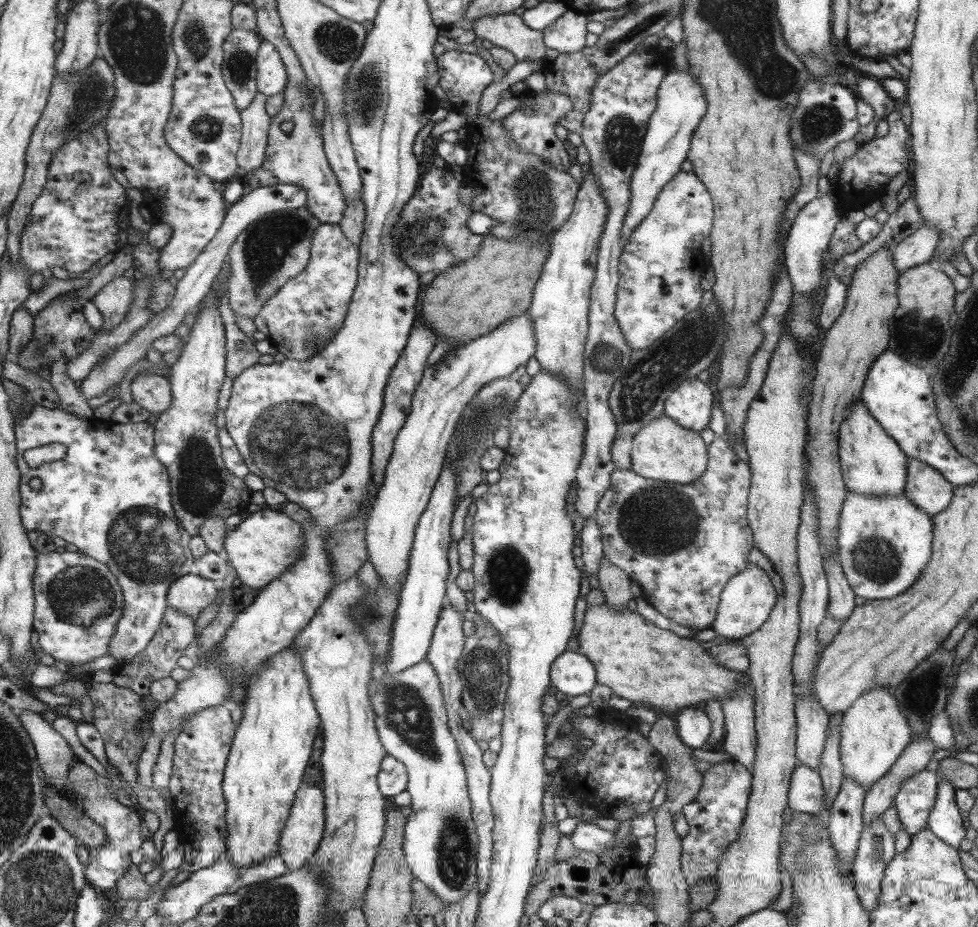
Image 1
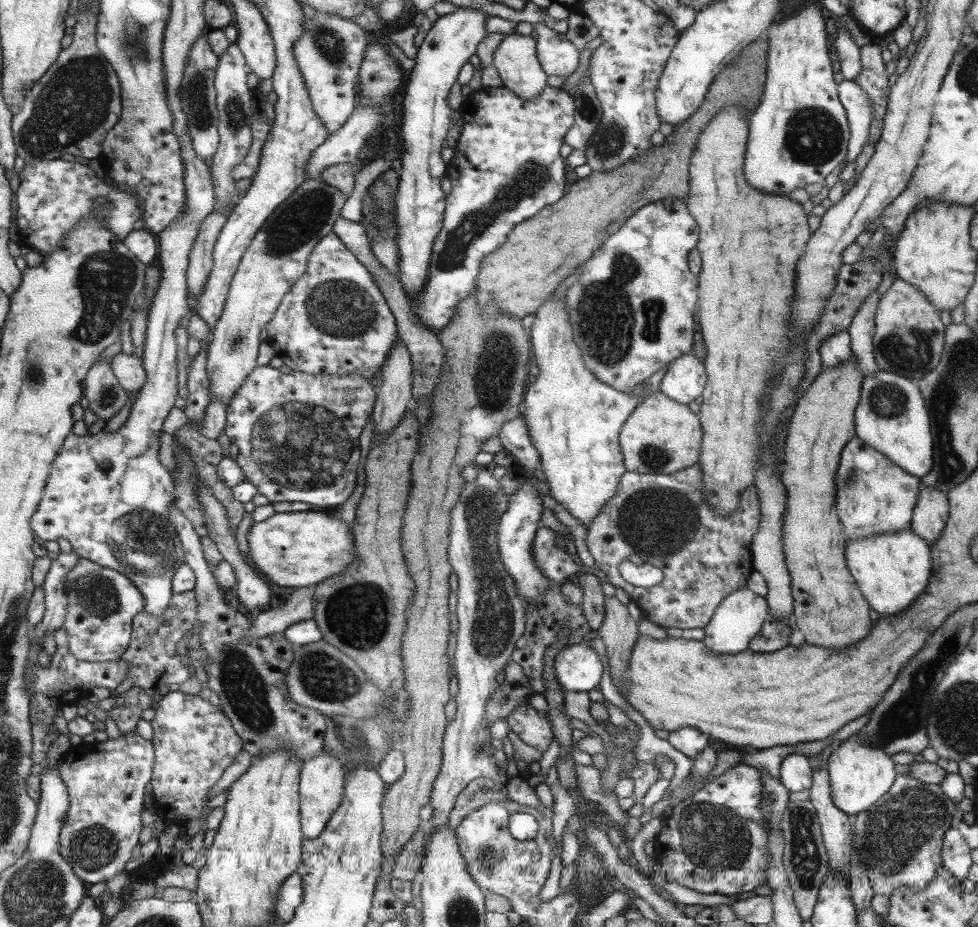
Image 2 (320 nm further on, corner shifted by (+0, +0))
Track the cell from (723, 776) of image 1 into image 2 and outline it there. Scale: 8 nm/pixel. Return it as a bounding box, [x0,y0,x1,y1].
[652,762,772,897]

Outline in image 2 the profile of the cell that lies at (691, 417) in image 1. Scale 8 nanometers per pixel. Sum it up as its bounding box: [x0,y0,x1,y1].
[659,353,705,404]

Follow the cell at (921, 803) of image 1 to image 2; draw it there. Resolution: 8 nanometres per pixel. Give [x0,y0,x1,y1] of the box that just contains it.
[851,774,955,898]

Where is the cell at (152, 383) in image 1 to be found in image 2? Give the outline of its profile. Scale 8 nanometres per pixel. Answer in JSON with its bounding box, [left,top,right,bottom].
[111,353,147,392]

